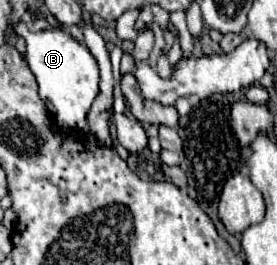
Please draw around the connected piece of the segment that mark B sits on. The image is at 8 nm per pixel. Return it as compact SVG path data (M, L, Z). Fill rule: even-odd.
M65 30L29 32L27 38L27 64L37 78L39 96L45 102L53 123L63 130L83 130L87 112L99 96L99 68L89 50L73 40Z

